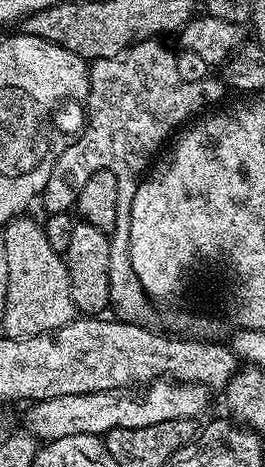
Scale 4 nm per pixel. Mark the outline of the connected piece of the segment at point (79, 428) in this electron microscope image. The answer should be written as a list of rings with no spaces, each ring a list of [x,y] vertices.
[[[153,381],[143,388],[144,396],[139,399],[136,393],[124,391],[103,391],[102,393],[78,393],[70,397],[50,397],[31,404],[24,419],[28,422],[27,430],[37,440],[51,441],[58,437],[74,437],[75,435],[105,436],[113,429],[142,429],[146,425],[158,425],[158,421],[178,421],[179,419],[196,419],[208,407],[207,390],[196,385],[185,385],[175,381]]]

